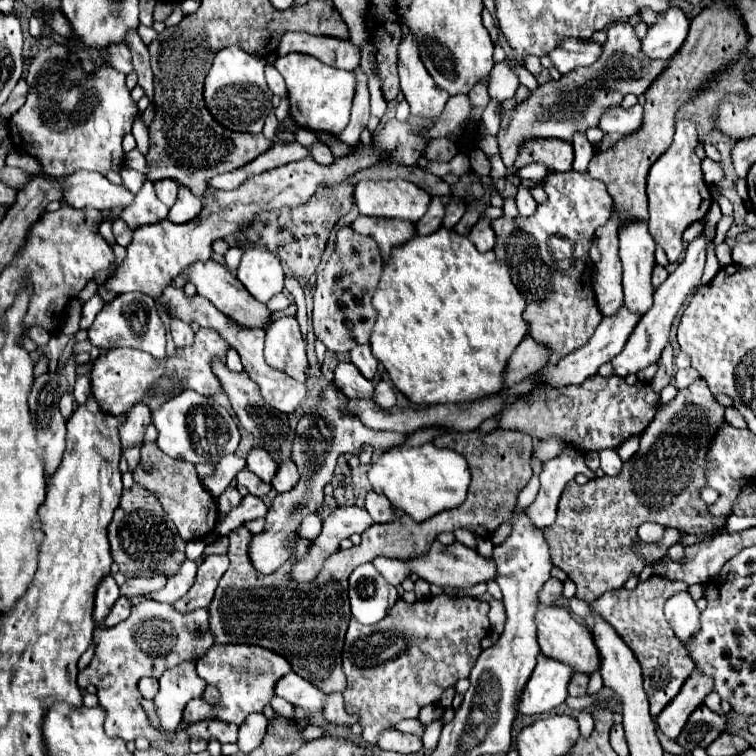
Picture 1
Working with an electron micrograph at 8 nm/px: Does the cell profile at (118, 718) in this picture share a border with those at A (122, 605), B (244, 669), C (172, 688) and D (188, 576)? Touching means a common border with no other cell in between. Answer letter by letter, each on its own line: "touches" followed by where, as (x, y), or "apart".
A: touches (121, 620)
B: touches (206, 653)
C: touches (175, 666)
D: touches (160, 601)

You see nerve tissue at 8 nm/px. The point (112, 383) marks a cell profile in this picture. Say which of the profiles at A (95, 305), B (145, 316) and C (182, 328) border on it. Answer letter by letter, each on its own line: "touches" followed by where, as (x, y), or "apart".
A: apart
B: touches (137, 349)
C: touches (189, 346)

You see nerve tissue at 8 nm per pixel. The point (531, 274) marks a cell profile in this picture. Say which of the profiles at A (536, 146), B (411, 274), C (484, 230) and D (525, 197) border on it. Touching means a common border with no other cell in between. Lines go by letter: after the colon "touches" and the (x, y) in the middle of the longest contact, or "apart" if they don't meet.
A: touches (563, 171)
B: touches (516, 288)
C: touches (494, 234)
D: touches (530, 215)

